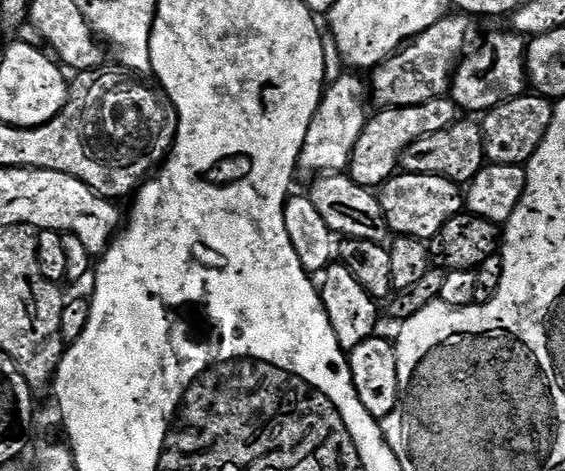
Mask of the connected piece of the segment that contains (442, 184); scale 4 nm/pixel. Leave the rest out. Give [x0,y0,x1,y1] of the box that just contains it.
[379,172,463,243]

